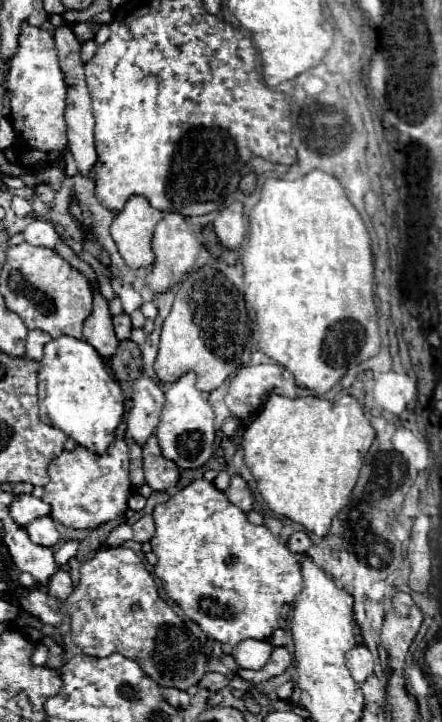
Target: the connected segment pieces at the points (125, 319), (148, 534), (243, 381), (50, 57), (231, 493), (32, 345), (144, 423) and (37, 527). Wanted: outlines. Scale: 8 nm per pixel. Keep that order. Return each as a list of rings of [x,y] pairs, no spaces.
[[[121,313],[121,315],[113,317],[113,327],[115,327],[115,335],[117,335],[119,341],[131,337],[131,319],[129,319],[129,315]]]
[[[143,515],[139,521],[135,521],[133,523],[133,539],[135,541],[139,541],[139,543],[145,543],[145,541],[149,541],[151,537],[153,537],[153,533],[155,533],[155,521],[153,521],[153,517],[151,515]]]
[[[253,365],[241,367],[229,381],[229,393],[225,397],[227,407],[239,419],[247,419],[261,407],[267,395],[281,381],[281,365]]]
[[[27,21],[21,25],[19,45],[13,57],[7,59],[7,73],[3,77],[3,89],[7,89],[11,115],[9,121],[15,131],[13,151],[17,163],[25,169],[37,169],[39,165],[51,165],[65,155],[67,129],[65,129],[65,99],[67,83],[59,67],[59,55],[49,31],[33,27]]]
[[[233,475],[233,477],[231,477],[231,485],[229,485],[229,489],[225,491],[225,495],[227,495],[227,499],[229,499],[233,505],[237,505],[237,507],[239,507],[241,511],[245,511],[245,513],[249,513],[249,511],[253,509],[251,491],[249,491],[247,483],[245,483],[239,475]]]
[[[29,331],[27,339],[25,339],[25,357],[35,359],[35,361],[41,361],[43,347],[49,341],[51,341],[51,337],[47,333],[43,333],[43,331]]]
[[[141,371],[139,377],[133,381],[131,391],[133,407],[127,415],[127,435],[143,445],[153,435],[159,423],[163,401],[165,397],[161,385],[157,385]]]
[[[39,517],[39,519],[31,521],[31,525],[25,525],[25,531],[33,543],[43,545],[43,547],[51,547],[61,539],[61,535],[55,527],[55,521],[51,517]]]

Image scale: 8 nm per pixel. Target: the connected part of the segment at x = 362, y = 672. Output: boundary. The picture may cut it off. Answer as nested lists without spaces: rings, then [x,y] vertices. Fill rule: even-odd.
[[[357,645],[353,647],[347,655],[345,655],[345,663],[347,663],[347,669],[351,671],[351,677],[357,681],[357,683],[363,683],[369,675],[373,675],[375,671],[375,661],[373,661],[373,655],[369,653],[369,649],[365,645]]]

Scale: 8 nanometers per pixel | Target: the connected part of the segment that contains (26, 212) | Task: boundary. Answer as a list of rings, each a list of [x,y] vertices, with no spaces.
[[[13,197],[11,209],[13,209],[15,215],[19,215],[19,217],[29,217],[29,215],[31,215],[31,205],[29,205],[27,199],[23,199],[23,197]]]

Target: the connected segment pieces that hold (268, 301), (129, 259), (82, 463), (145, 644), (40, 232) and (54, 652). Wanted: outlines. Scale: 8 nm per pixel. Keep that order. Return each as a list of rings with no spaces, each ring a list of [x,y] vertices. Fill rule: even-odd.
[[[311,171],[301,179],[295,181],[281,181],[269,177],[263,183],[261,199],[249,213],[249,239],[241,255],[243,271],[245,271],[245,301],[253,305],[259,325],[259,349],[269,355],[273,361],[281,363],[285,369],[289,369],[295,377],[295,383],[305,389],[313,389],[317,395],[325,395],[347,371],[347,365],[355,355],[361,353],[363,345],[375,345],[375,353],[379,351],[379,331],[377,331],[377,309],[373,303],[373,253],[371,253],[371,239],[369,231],[359,215],[359,211],[353,207],[353,203],[347,199],[345,189],[341,183],[323,171]]]
[[[139,195],[131,197],[125,203],[123,211],[115,215],[115,221],[111,225],[111,237],[129,267],[137,269],[153,263],[151,237],[155,225],[161,219],[163,213],[151,207],[151,203]]]
[[[119,437],[105,453],[93,453],[81,445],[73,451],[63,451],[49,465],[49,483],[45,485],[43,501],[51,505],[51,517],[65,527],[97,529],[101,523],[113,521],[127,511],[127,501],[133,493],[129,479],[129,449]]]
[[[103,547],[95,553],[93,559],[81,563],[79,585],[65,601],[65,609],[71,619],[71,637],[85,655],[109,657],[113,653],[119,653],[127,659],[133,659],[153,681],[157,681],[159,687],[187,689],[191,685],[197,685],[199,679],[207,673],[205,653],[189,645],[187,635],[183,633],[183,621],[159,597],[153,575],[145,569],[143,559],[127,547]]]
[[[33,219],[27,225],[27,229],[23,231],[23,237],[27,243],[41,245],[41,247],[55,247],[55,243],[57,243],[55,227],[47,221],[41,221],[41,219]]]
[[[53,643],[49,647],[49,657],[47,657],[47,663],[45,665],[51,667],[51,669],[59,669],[63,665],[63,649],[57,643]]]

